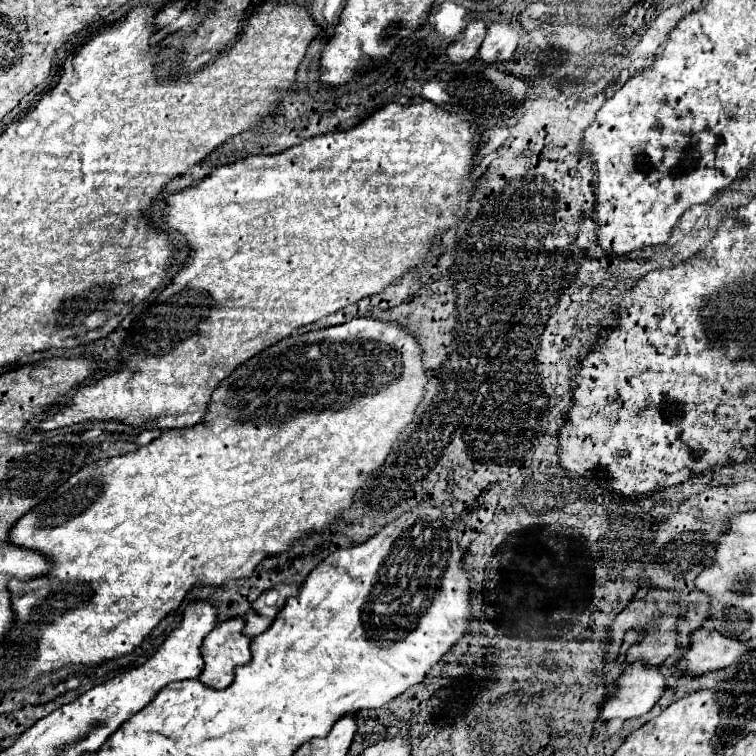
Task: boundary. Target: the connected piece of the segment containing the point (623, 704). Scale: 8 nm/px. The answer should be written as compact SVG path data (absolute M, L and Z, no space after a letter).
M642 660L624 668L614 688L606 692L608 700L600 708L600 720L638 718L652 710L666 688L660 666L648 666Z

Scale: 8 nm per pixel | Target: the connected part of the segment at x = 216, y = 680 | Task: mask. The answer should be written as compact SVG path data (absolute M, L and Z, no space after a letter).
M244 618L220 622L202 642L204 670L200 682L212 688L226 688L234 680L234 668L250 662L250 638L242 634Z

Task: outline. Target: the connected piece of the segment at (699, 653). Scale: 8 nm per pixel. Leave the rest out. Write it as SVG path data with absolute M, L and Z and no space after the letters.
M700 628L692 632L690 650L678 662L678 668L690 674L706 674L734 664L750 648L746 642L732 640L716 630Z

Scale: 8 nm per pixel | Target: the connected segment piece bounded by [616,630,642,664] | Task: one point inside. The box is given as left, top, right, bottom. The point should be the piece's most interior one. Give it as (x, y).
(631, 637)

